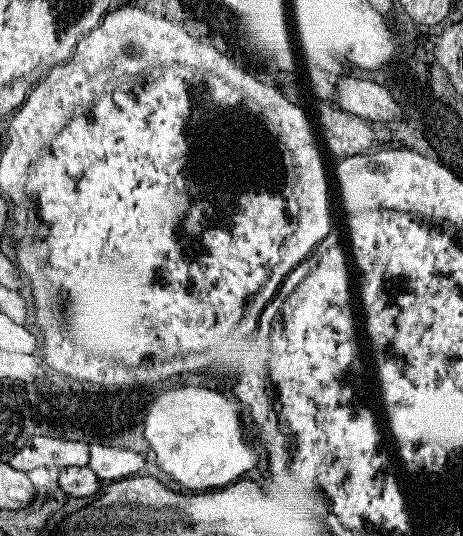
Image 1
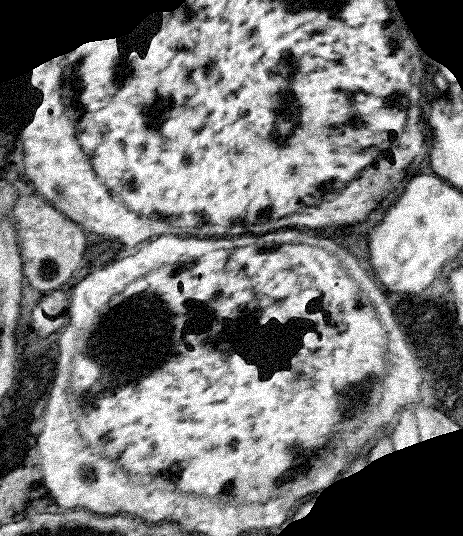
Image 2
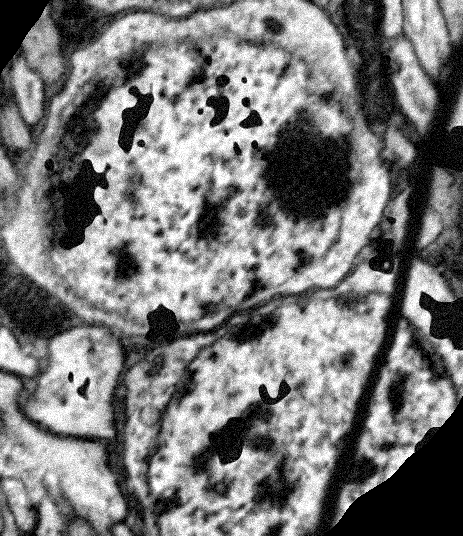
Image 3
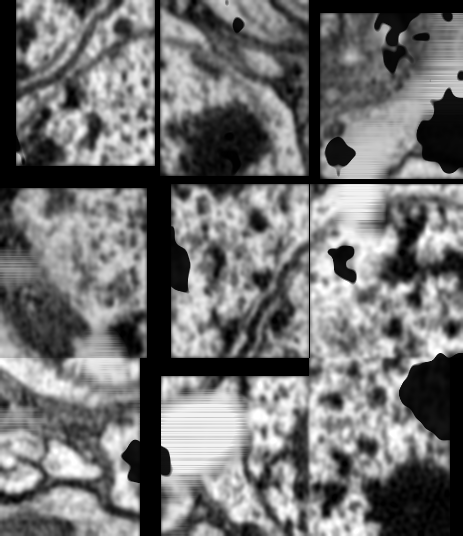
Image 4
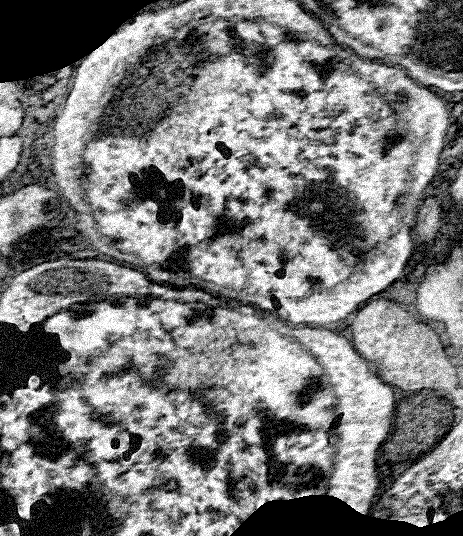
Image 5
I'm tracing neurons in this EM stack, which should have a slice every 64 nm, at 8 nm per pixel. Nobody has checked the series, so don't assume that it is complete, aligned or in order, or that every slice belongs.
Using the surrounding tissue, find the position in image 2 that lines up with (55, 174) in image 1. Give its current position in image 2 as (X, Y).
(244, 474)

